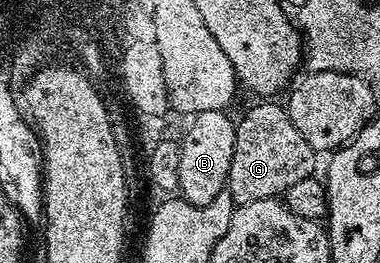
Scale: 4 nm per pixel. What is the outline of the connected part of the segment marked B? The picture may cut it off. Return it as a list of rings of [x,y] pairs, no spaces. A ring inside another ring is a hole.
[[[204,110],[193,113],[186,133],[180,136],[180,182],[181,199],[196,206],[208,206],[226,188],[228,170],[232,166],[232,150],[236,146],[235,121],[229,120],[225,111]]]

